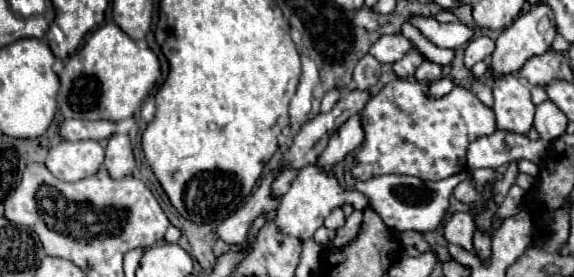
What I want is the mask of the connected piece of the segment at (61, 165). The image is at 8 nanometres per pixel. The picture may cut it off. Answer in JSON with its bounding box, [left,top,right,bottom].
[45,141,105,181]

